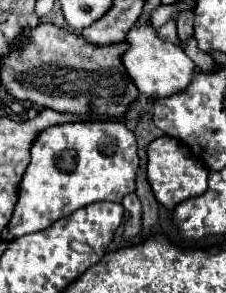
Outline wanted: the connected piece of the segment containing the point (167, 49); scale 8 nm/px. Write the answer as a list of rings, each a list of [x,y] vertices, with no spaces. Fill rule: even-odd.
[[[134,22],[134,26],[126,32],[126,42],[128,42],[128,48],[122,54],[122,64],[128,76],[134,80],[140,94],[156,96],[156,98],[172,96],[176,92],[182,92],[192,80],[194,62],[186,56],[186,52],[180,46],[160,40],[156,30],[150,24]]]

